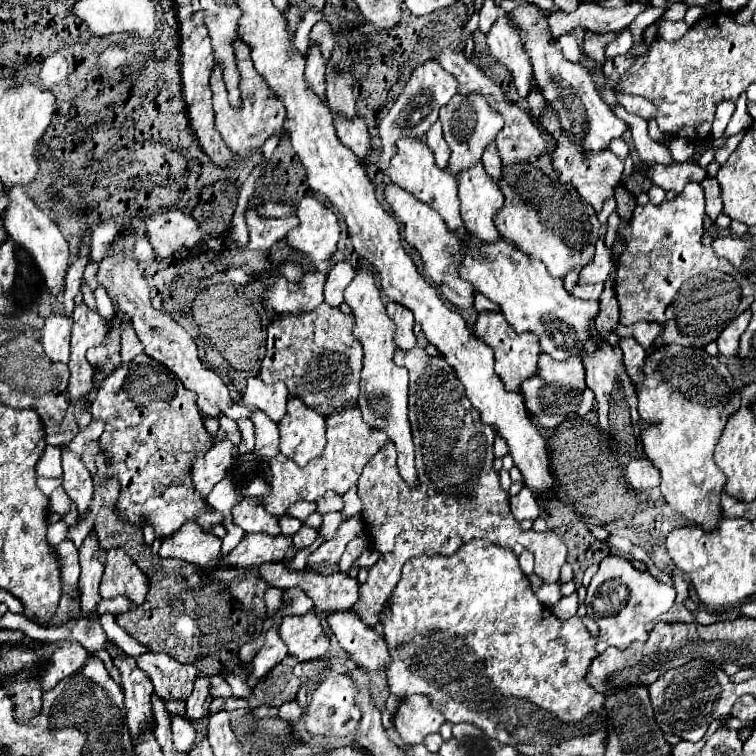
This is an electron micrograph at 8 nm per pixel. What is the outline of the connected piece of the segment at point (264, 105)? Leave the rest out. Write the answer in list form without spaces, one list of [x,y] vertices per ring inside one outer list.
[[[242,60],[238,62],[240,68],[240,90],[242,90],[242,110],[234,112],[228,104],[226,98],[226,88],[224,88],[224,80],[220,74],[220,68],[216,66],[212,76],[210,76],[210,86],[214,92],[214,114],[216,114],[216,128],[222,134],[226,146],[240,158],[246,158],[250,154],[254,154],[260,146],[264,146],[264,142],[274,136],[280,134],[284,130],[284,120],[286,120],[286,110],[282,100],[278,100],[278,96],[274,96],[274,92],[270,92],[266,78],[262,74],[256,72],[252,60]]]

